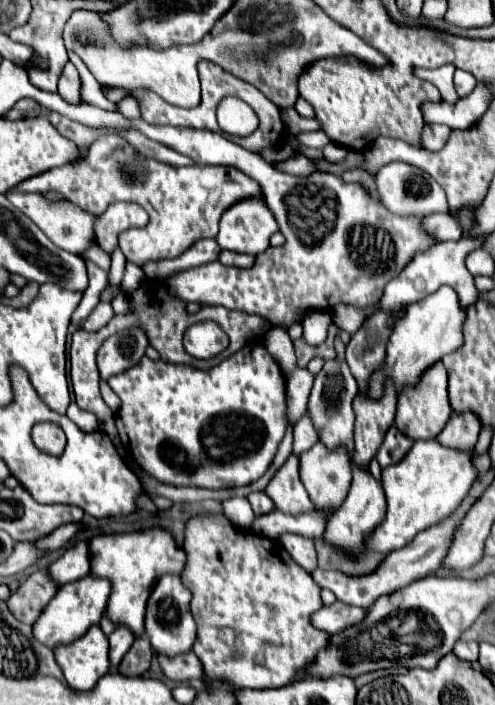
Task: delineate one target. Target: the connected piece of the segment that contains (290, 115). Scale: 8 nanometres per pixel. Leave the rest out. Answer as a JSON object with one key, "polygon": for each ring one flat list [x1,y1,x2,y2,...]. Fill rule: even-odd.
{"polygon":[[287,107,287,109,279,109,281,113,281,121,285,123,289,135,297,135,297,133,303,133,303,131,317,131,319,127,319,121,313,117,313,119,305,119,301,117,295,107]]}

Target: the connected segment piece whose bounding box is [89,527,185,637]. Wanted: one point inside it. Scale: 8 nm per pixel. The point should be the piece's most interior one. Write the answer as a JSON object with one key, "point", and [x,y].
{"point":[133,562]}

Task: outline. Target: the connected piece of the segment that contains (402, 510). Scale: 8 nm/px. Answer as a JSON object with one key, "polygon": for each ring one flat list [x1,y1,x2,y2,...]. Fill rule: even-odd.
{"polygon":[[437,439,415,441,411,451,403,461,383,469,383,489,387,497,387,517,373,533,373,551,391,553,405,547,413,537,447,517,461,505,463,497,477,479,477,469,473,465,473,451,461,451,441,445]]}

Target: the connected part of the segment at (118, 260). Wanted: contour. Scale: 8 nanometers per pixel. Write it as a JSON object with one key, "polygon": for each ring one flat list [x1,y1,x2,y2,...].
{"polygon":[[117,249,111,257,111,269,109,269,109,285,111,287,119,287,121,279,123,279,123,271,125,271,125,257,121,253,121,249]]}

